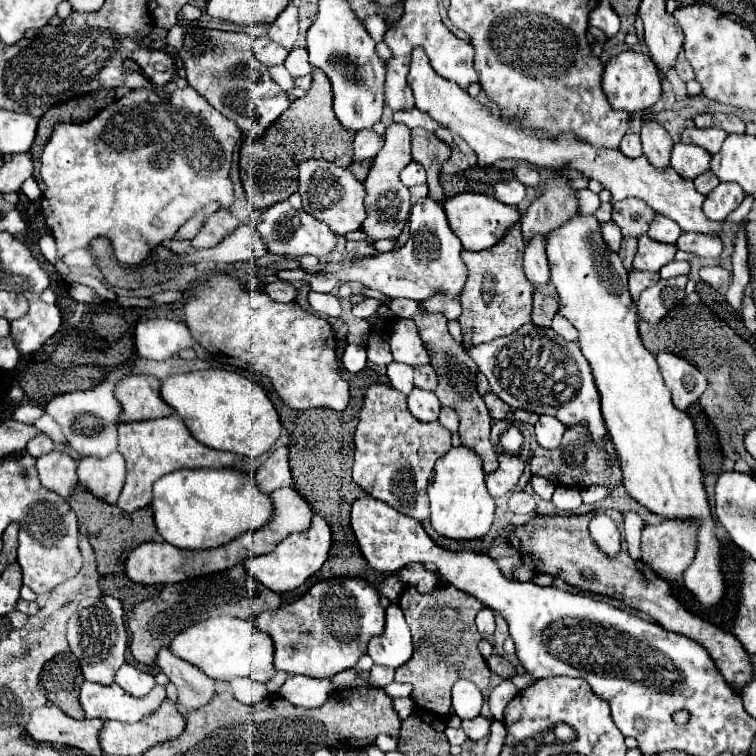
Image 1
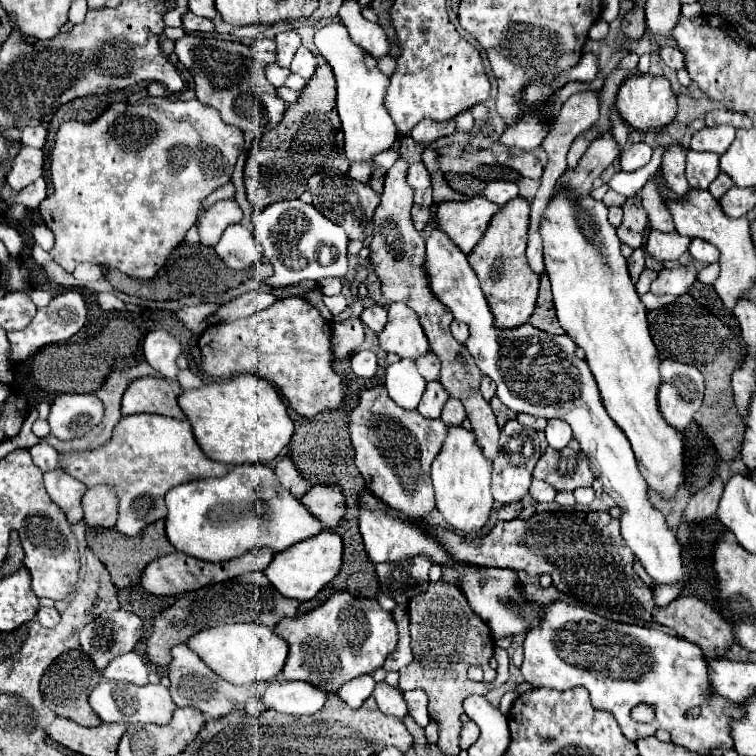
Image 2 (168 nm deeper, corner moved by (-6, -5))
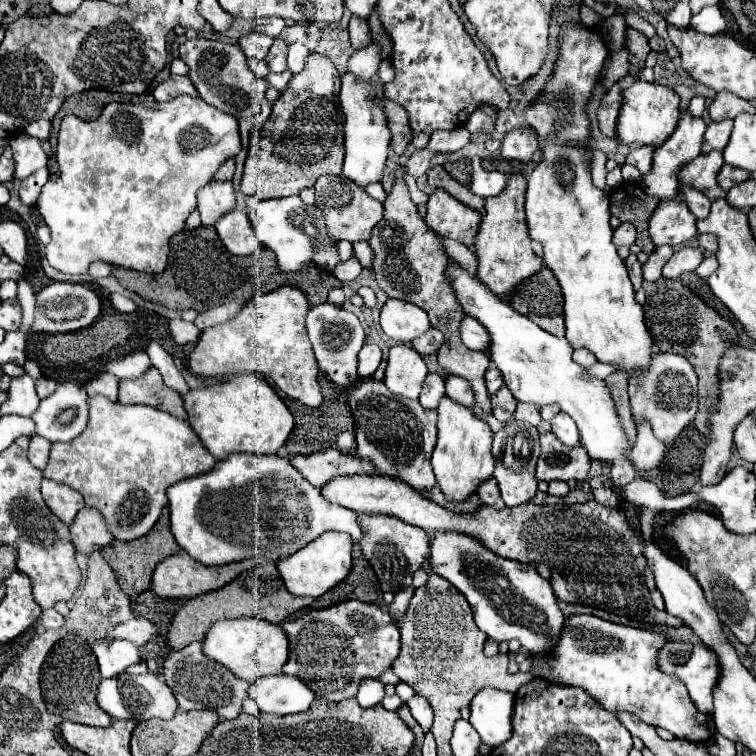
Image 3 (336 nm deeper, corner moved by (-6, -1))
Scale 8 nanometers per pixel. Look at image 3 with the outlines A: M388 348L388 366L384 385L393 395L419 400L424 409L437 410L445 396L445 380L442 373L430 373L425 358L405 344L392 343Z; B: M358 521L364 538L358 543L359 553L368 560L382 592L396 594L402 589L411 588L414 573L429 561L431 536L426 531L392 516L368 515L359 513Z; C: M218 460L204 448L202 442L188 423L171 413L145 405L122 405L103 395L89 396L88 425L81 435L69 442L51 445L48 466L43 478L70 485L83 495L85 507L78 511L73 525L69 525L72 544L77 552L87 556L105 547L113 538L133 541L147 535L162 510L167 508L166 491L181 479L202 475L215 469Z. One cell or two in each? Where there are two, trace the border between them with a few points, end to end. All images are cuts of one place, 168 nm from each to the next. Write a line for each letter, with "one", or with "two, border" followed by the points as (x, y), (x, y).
A: two, border (428, 371), (419, 392), (419, 399)
B: one
C: two, border (85, 505), (94, 506), (101, 513), (113, 537)

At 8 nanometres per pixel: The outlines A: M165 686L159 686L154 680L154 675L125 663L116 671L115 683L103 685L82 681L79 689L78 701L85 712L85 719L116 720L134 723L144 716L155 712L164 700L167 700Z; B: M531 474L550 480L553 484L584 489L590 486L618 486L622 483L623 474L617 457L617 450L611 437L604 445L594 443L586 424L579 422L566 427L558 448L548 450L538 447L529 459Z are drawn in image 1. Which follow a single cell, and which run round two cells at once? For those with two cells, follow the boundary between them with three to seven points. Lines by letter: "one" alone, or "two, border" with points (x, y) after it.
A: two, border (115, 683), (135, 698), (143, 697), (157, 685)
B: one

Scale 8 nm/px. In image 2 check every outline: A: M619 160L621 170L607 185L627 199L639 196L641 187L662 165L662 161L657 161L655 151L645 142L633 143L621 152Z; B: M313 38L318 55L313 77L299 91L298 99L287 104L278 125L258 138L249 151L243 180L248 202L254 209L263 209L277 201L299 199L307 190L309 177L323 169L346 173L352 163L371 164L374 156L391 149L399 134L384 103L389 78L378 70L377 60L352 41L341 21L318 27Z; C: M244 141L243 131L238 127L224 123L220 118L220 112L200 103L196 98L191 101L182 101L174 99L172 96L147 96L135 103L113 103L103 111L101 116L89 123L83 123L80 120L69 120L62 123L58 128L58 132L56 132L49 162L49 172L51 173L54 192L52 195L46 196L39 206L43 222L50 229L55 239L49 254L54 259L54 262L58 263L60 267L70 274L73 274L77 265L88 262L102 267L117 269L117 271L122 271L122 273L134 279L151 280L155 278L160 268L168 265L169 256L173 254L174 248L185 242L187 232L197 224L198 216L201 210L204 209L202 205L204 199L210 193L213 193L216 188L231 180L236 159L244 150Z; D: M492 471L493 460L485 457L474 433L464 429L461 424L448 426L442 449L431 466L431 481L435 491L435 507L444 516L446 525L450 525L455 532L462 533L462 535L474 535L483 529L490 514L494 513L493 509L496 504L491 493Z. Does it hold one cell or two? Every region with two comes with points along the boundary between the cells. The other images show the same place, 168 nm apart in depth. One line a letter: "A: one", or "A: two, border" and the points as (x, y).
A: two, border (654, 156), (640, 168), (630, 171), (621, 170)
B: two, border (318, 57), (325, 60), (334, 75), (334, 103), (342, 131), (342, 152), (351, 163)
C: one
D: one

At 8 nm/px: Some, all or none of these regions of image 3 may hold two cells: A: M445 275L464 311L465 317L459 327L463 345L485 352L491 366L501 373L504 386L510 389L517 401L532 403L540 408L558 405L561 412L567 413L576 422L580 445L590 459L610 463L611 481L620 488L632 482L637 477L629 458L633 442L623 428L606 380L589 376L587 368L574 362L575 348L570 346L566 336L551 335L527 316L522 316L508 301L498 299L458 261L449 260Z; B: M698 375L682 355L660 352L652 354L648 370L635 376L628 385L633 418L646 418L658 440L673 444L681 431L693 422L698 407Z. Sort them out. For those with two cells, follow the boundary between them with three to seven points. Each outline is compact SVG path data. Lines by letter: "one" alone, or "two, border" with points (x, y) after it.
A: two, border (465, 316), (475, 318), (487, 333), (488, 344), (485, 347), (485, 351)
B: one

